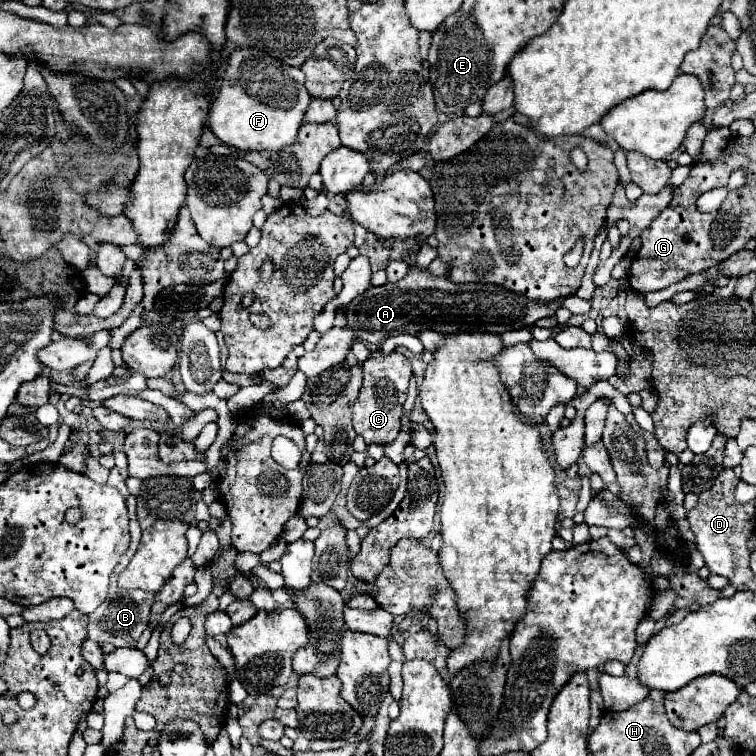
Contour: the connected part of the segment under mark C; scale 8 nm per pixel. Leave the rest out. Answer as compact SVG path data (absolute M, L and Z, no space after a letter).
M374 351L370 355L370 359L364 363L362 371L364 371L364 385L360 389L360 395L354 403L354 407L352 407L354 429L358 435L364 437L364 441L368 445L372 445L372 443L388 445L398 437L398 433L402 429L402 425L400 425L402 405L406 401L408 381L412 377L410 361L398 351L394 351L390 355L382 355L378 351Z

